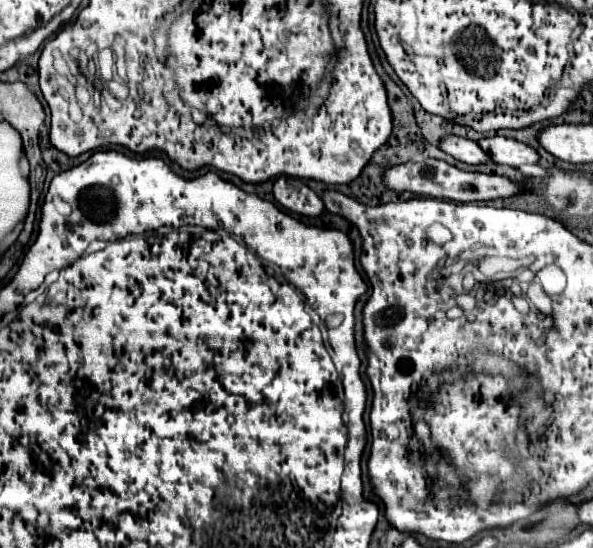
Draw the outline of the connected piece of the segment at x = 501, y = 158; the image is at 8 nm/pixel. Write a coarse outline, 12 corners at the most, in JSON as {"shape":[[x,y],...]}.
{"shape":[[494,136],[478,142],[492,162],[520,168],[540,154],[518,140]]}

